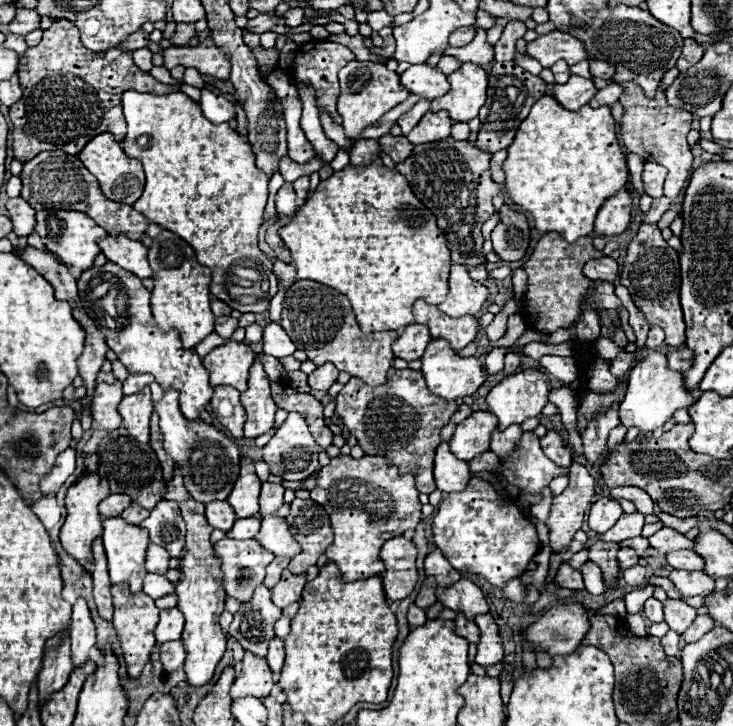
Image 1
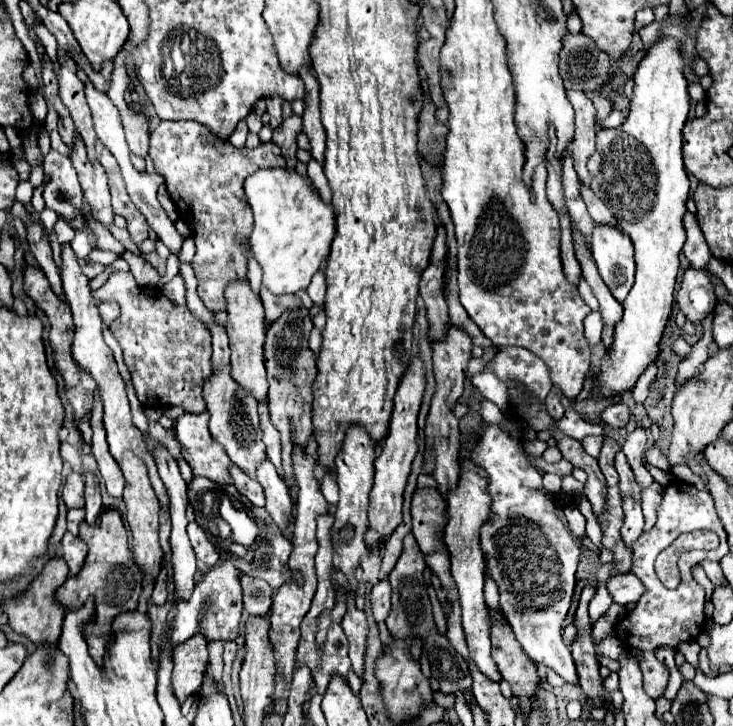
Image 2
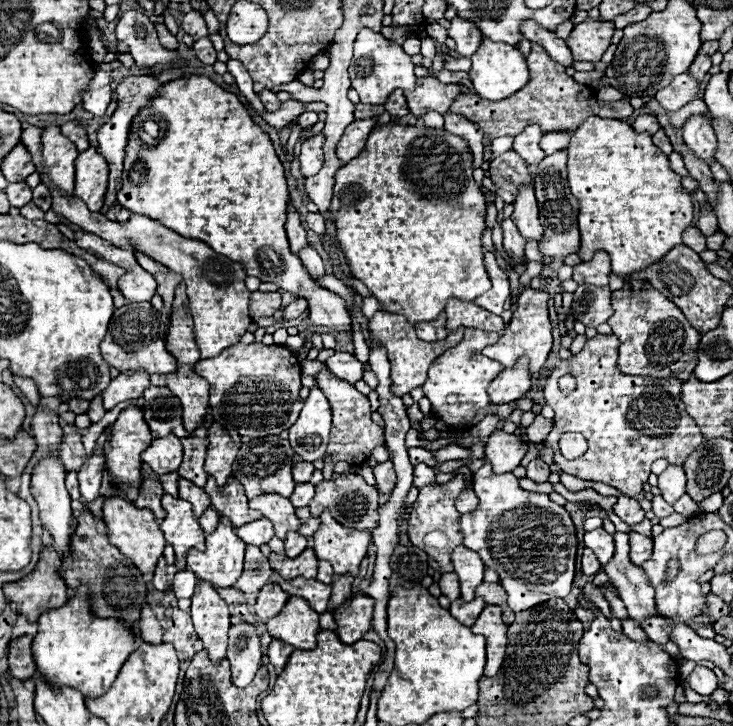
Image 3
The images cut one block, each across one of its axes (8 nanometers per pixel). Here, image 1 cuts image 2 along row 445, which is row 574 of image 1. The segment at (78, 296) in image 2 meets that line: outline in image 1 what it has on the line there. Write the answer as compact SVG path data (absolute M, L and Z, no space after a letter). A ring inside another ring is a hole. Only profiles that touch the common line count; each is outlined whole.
M106 518L102 540L108 556L110 582L128 582L132 592L142 590L142 580L146 576L146 548L150 544L148 532L126 524L122 518Z

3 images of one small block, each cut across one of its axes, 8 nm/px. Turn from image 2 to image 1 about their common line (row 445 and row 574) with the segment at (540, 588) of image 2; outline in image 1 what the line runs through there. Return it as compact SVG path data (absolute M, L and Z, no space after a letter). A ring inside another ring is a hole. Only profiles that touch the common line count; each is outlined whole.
M478 476L470 478L466 490L452 492L440 502L432 522L432 534L438 550L442 550L456 570L484 576L498 588L510 578L522 576L540 550L536 526L524 518L516 504L502 500L498 490Z

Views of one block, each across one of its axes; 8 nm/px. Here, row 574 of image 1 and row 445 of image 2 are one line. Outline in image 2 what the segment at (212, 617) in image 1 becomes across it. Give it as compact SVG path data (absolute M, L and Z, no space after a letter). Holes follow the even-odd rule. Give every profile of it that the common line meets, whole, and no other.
M208 412L182 414L176 420L174 432L182 444L182 458L188 462L194 476L204 476L222 486L232 484L228 474L230 458L208 432Z

